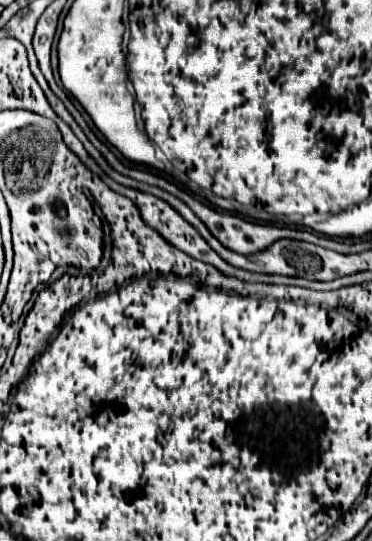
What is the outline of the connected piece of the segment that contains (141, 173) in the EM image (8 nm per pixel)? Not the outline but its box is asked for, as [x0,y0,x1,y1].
[104,151,328,253]

